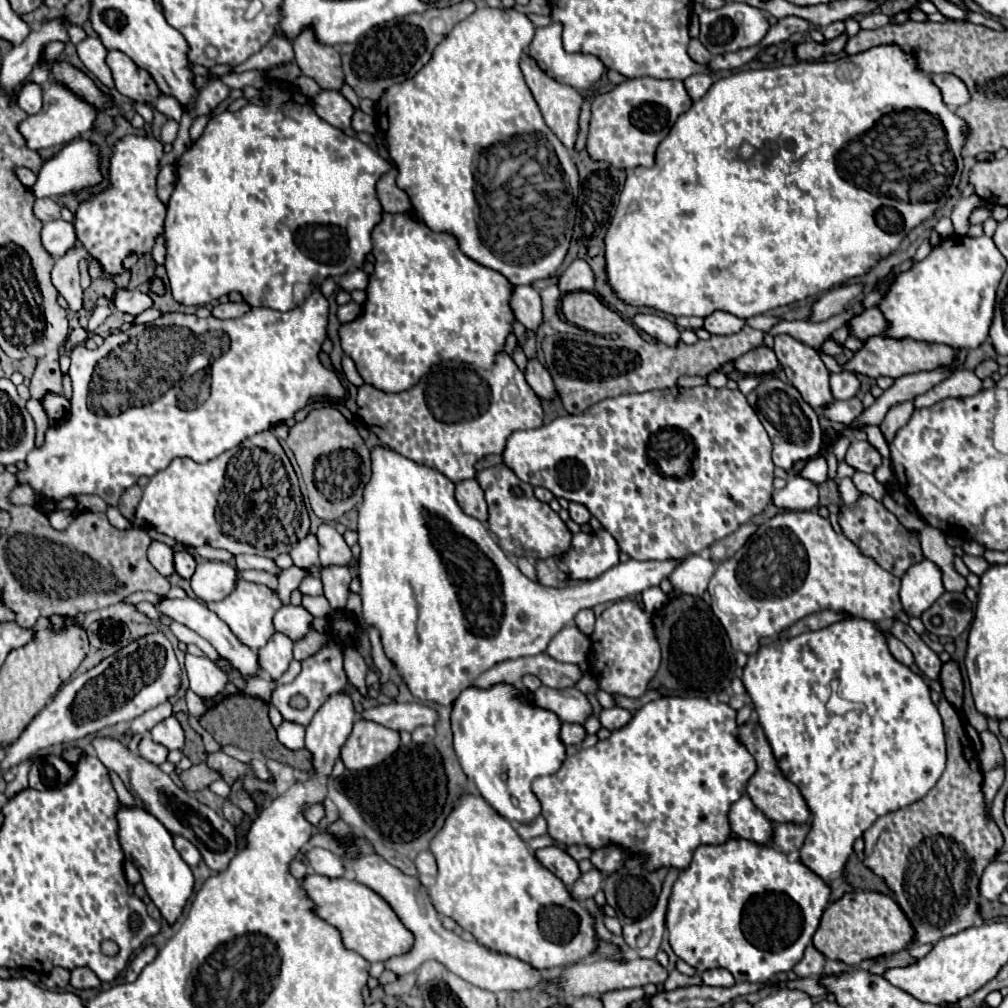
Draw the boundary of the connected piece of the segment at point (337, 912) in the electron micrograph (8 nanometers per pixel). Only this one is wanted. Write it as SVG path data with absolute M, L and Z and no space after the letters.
M308 875L308 879L304 879L304 889L316 903L316 913L338 927L344 945L362 955L366 961L386 963L390 957L402 957L412 949L414 935L404 927L394 909L370 887L346 877L328 879L324 875Z

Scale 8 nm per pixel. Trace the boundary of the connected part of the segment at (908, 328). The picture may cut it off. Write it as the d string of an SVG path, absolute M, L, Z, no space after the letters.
M956 235L940 241L932 253L916 263L912 269L900 273L896 277L896 283L890 287L890 293L884 297L880 309L884 311L884 317L890 321L890 329L886 335L902 339L918 339L928 343L944 343L952 349L974 349L982 341L988 339L990 325L994 319L994 305L996 305L996 287L1004 273L1004 255L1000 255L994 241L986 235L982 237L966 237Z

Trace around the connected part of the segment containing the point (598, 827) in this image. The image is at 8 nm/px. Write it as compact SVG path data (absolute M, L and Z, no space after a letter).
M660 697L660 699L654 699L646 705L642 705L640 709L636 709L632 719L628 721L628 725L612 731L612 735L606 741L598 741L590 749L580 749L576 755L566 757L562 767L554 775L536 779L534 785L532 785L532 791L542 805L542 817L548 823L548 835L552 839L556 839L558 843L586 845L590 849L600 849L600 847L606 847L606 845L618 845L626 853L642 857L644 859L642 867L646 871L656 871L660 867L666 867L666 869L674 867L678 871L686 871L690 867L690 861L692 861L692 855L694 855L696 847L700 847L700 845L720 845L720 843L730 839L730 835L732 835L732 827L730 827L730 821L728 821L730 807L742 797L742 791L744 791L746 783L752 779L754 773L756 773L756 761L738 737L736 711L728 703L710 703L708 699L702 699L702 697Z

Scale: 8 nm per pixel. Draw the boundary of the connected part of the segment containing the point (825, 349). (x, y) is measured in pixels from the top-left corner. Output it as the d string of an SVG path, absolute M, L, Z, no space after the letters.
M826 337L826 341L824 341L824 343L820 345L820 349L818 349L818 353L830 355L830 357L838 357L838 355L842 355L842 351L844 351L844 347L838 345L832 337Z

